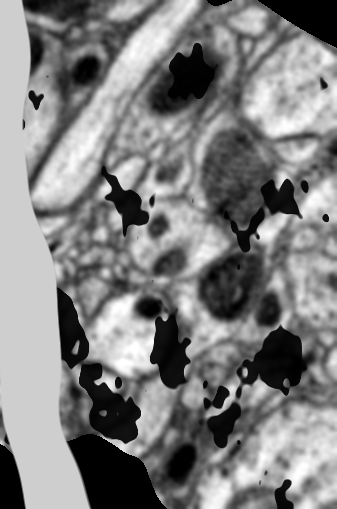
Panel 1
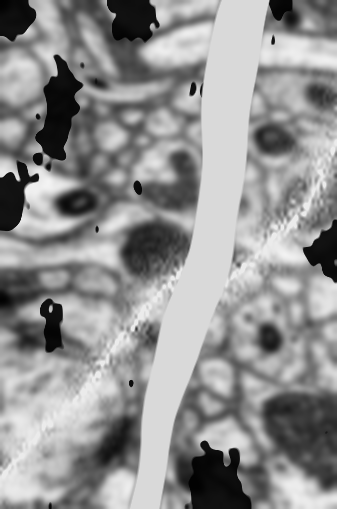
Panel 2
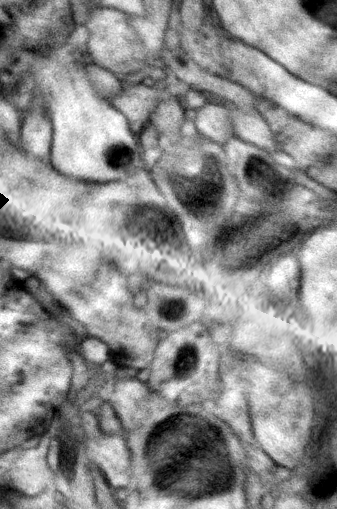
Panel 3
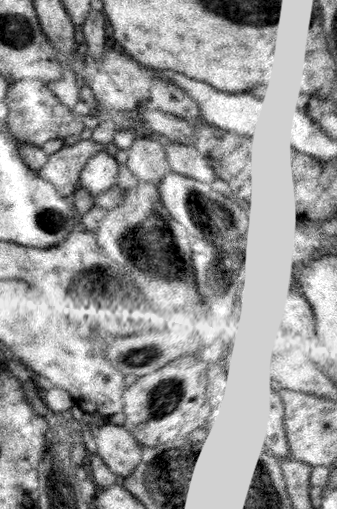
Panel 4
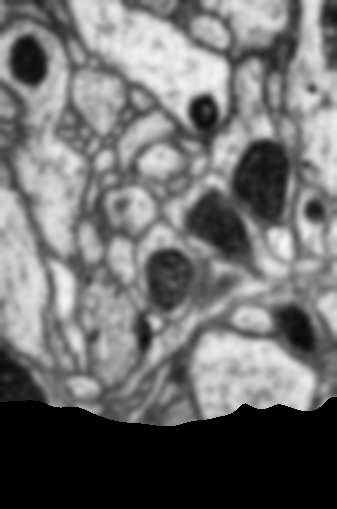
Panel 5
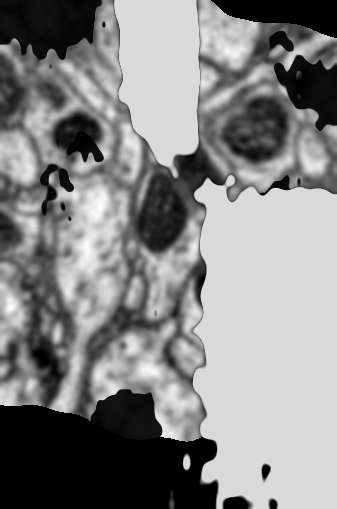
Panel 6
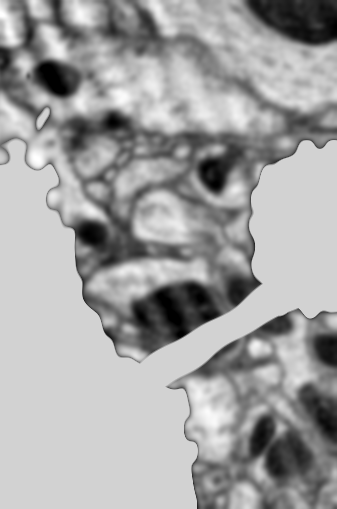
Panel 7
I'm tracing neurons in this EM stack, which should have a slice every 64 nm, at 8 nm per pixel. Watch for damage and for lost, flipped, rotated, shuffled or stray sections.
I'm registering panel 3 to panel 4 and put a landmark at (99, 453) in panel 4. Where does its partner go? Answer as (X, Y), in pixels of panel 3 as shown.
(116, 407)

